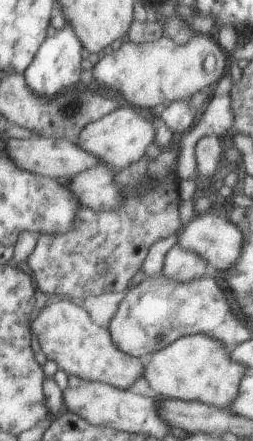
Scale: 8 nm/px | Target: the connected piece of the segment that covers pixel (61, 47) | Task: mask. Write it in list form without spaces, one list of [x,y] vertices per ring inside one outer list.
[[[65,22],[65,26],[61,30],[56,30],[51,38],[47,38],[43,42],[42,48],[38,50],[37,56],[23,76],[25,76],[25,82],[31,92],[35,92],[43,98],[53,98],[55,94],[61,94],[79,82],[81,60],[83,60],[83,43],[77,38],[71,24]]]

